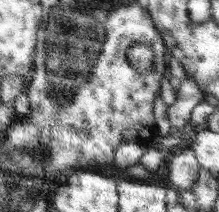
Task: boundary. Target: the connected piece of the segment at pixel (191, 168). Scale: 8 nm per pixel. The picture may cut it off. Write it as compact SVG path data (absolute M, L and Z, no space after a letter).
M176 149L168 155L169 173L167 179L178 190L191 190L192 185L199 177L201 164L197 161L191 149Z

